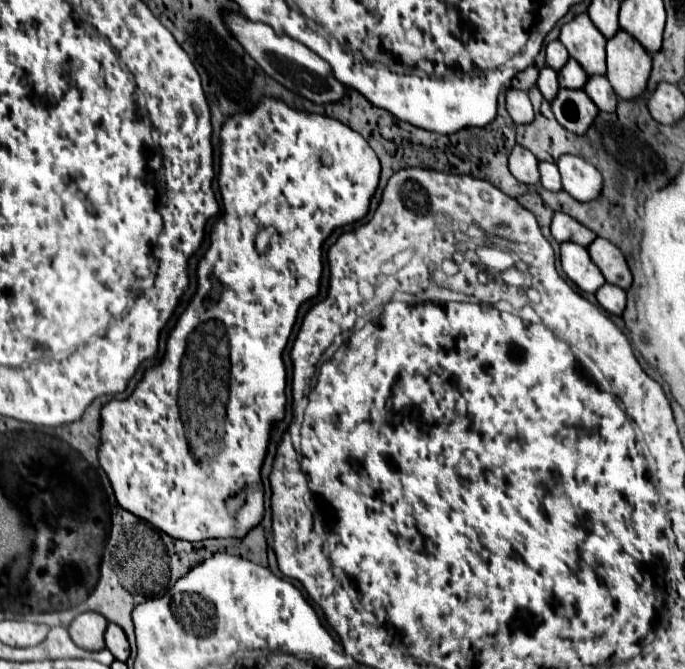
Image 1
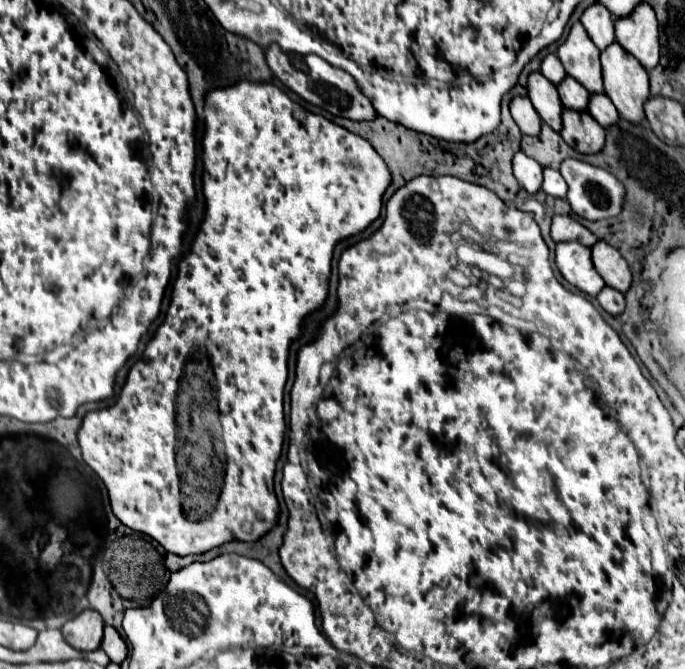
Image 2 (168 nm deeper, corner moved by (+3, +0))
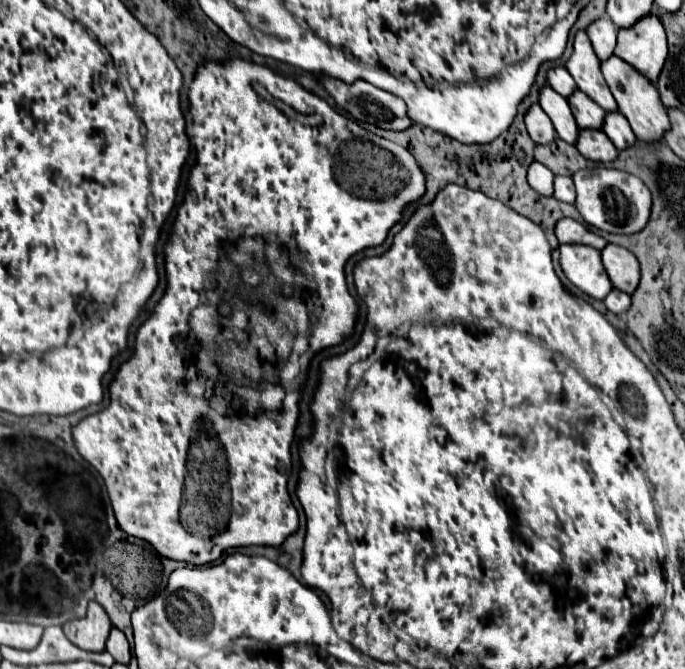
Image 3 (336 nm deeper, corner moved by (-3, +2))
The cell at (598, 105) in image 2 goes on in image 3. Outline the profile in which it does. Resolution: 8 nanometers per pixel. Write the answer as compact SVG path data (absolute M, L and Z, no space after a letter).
M608 113L604 119L602 131L608 135L608 139L614 143L618 151L624 151L626 147L630 147L630 143L636 143L636 135L632 133L622 113Z

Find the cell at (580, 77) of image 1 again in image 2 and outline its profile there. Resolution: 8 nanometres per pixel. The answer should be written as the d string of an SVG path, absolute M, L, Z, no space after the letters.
M564 77L564 81L558 85L558 93L560 93L560 101L564 107L576 109L576 111L586 111L590 93L588 93L588 89L584 89L584 85L574 81L572 77Z

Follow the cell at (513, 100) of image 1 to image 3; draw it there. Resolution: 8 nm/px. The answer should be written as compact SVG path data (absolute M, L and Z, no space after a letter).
M532 105L526 113L526 129L536 145L548 145L556 139L556 129L540 105Z

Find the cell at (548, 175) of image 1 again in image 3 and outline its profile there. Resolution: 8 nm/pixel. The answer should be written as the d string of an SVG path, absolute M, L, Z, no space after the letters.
M558 175L554 179L554 197L558 201L564 201L564 203L574 203L576 199L576 189L574 189L574 183L572 183L572 177L562 177Z

